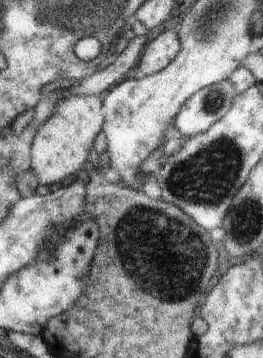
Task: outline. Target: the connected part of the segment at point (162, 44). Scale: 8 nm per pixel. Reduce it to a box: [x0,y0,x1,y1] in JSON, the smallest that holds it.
[134,31,180,76]

